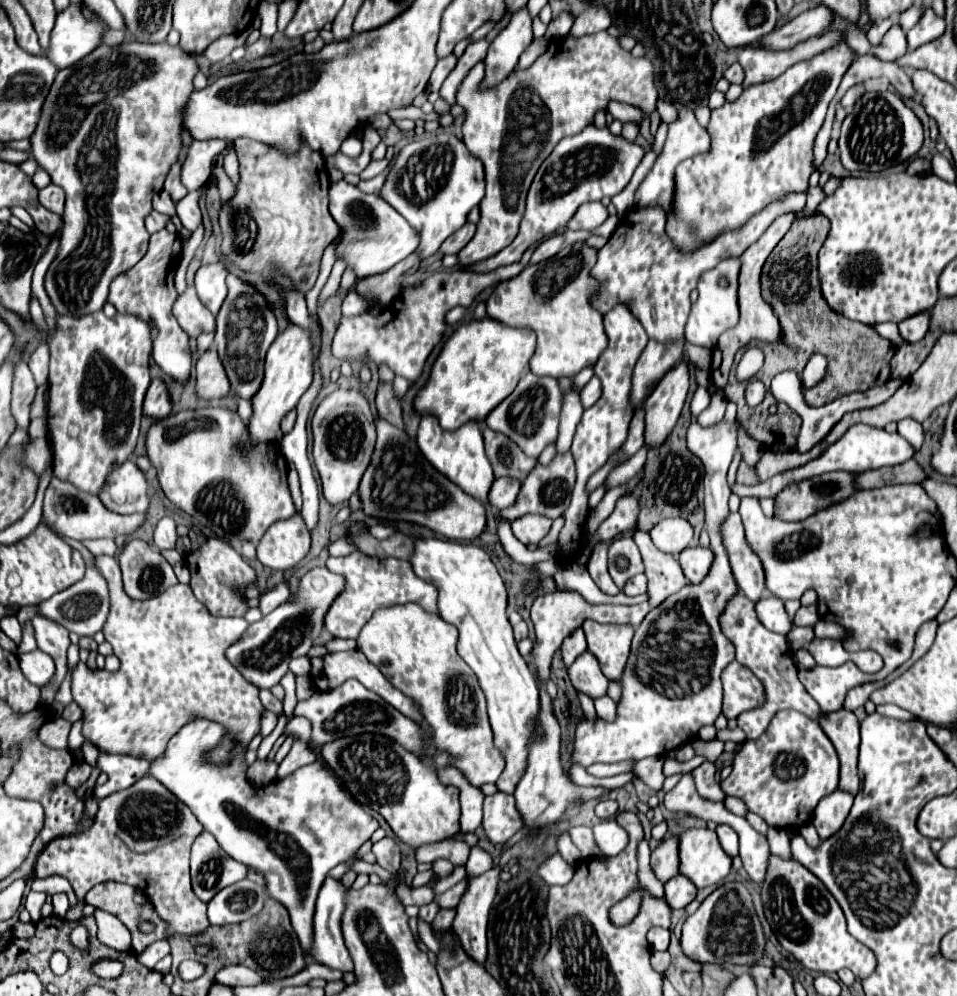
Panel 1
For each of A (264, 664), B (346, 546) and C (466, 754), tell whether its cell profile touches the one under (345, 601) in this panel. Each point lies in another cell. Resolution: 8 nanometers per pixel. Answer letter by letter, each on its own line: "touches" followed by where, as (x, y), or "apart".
A: touches (339, 594)
B: touches (341, 556)
C: touches (396, 605)

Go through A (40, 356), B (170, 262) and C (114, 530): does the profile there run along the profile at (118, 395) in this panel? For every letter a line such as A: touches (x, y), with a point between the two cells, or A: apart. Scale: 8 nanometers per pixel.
A: touches (48, 361)
B: touches (144, 320)
C: touches (75, 485)

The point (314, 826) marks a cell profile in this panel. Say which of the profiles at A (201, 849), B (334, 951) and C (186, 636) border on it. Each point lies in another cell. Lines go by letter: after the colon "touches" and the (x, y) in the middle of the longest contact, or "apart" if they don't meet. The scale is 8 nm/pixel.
A: touches (223, 849)
B: touches (313, 918)
C: touches (207, 750)

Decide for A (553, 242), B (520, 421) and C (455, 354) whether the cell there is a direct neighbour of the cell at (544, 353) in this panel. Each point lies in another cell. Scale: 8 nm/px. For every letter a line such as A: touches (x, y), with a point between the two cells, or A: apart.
A: touches (548, 259)
B: touches (543, 376)
C: touches (535, 345)

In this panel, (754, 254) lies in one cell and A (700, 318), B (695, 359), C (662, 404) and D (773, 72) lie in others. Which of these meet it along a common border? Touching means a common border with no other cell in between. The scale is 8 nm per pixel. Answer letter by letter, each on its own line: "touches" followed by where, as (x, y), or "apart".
A: touches (737, 304)
B: touches (711, 360)
C: apart
D: apart

